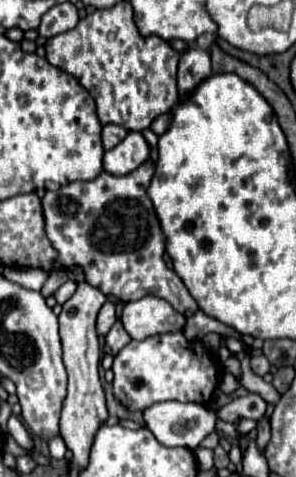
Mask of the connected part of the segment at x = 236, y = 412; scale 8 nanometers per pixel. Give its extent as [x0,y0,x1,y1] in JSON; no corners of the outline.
[217,393,267,421]

